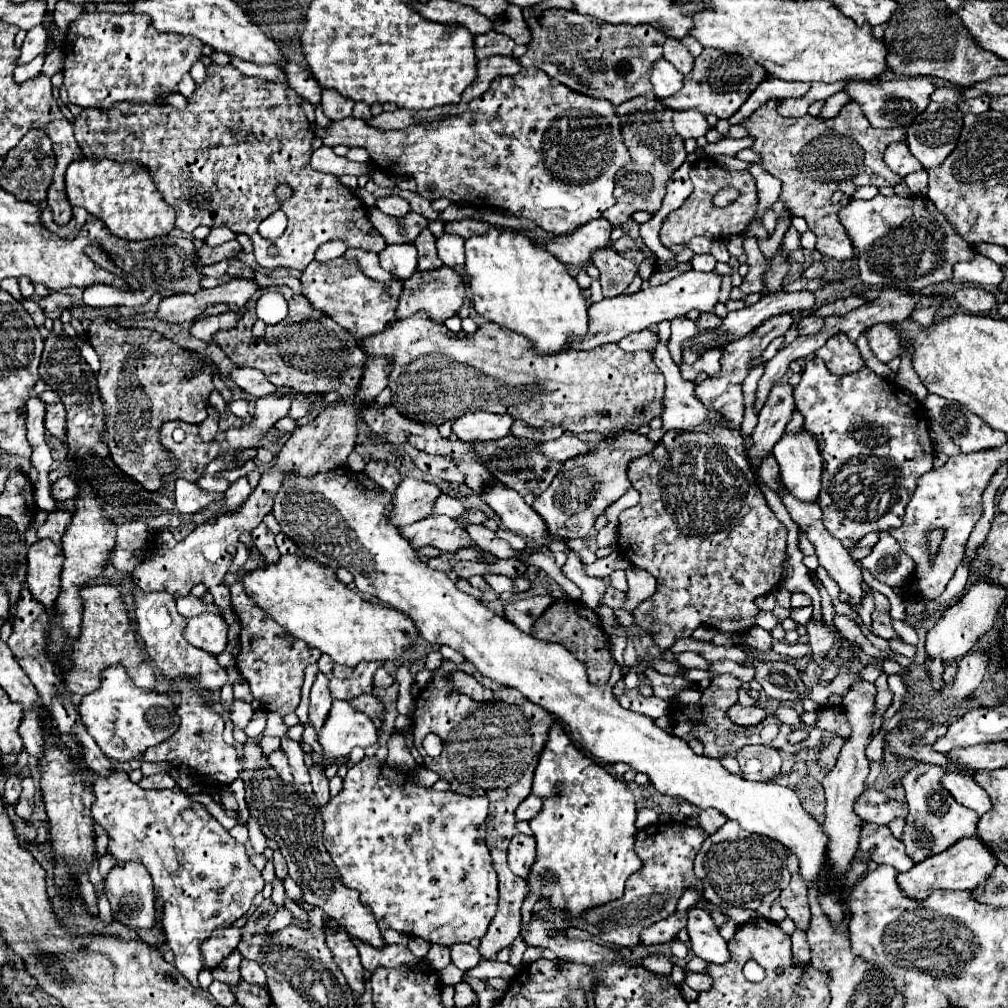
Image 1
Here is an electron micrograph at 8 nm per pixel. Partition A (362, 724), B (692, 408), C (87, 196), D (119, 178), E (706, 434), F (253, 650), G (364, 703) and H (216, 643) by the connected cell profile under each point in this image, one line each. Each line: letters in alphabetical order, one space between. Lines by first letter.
A
B
C D
E
F
G
H

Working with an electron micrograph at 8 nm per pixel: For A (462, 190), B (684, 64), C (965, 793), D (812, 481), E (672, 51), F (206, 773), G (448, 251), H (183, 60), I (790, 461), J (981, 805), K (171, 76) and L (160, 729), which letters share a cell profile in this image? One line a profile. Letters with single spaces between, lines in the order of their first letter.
A
B E
C J
D I
F
G
H K
L

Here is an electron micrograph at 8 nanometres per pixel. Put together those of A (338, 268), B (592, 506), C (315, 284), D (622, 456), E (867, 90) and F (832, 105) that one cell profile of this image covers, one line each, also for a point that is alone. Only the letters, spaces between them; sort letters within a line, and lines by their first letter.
A C
B D
E
F

